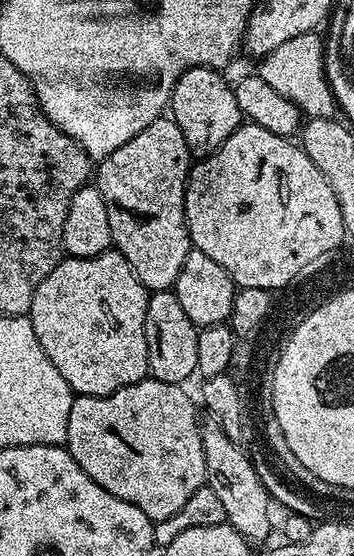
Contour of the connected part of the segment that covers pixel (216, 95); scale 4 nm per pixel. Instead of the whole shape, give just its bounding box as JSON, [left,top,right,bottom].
[169,68,244,157]

